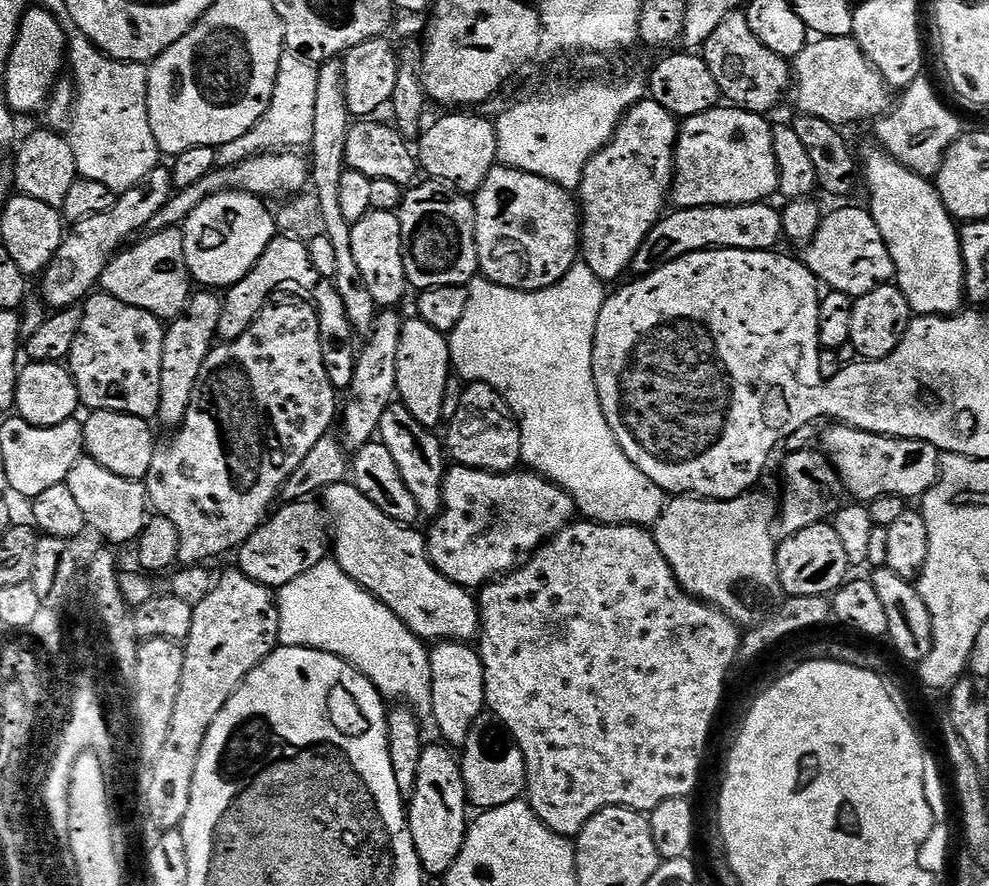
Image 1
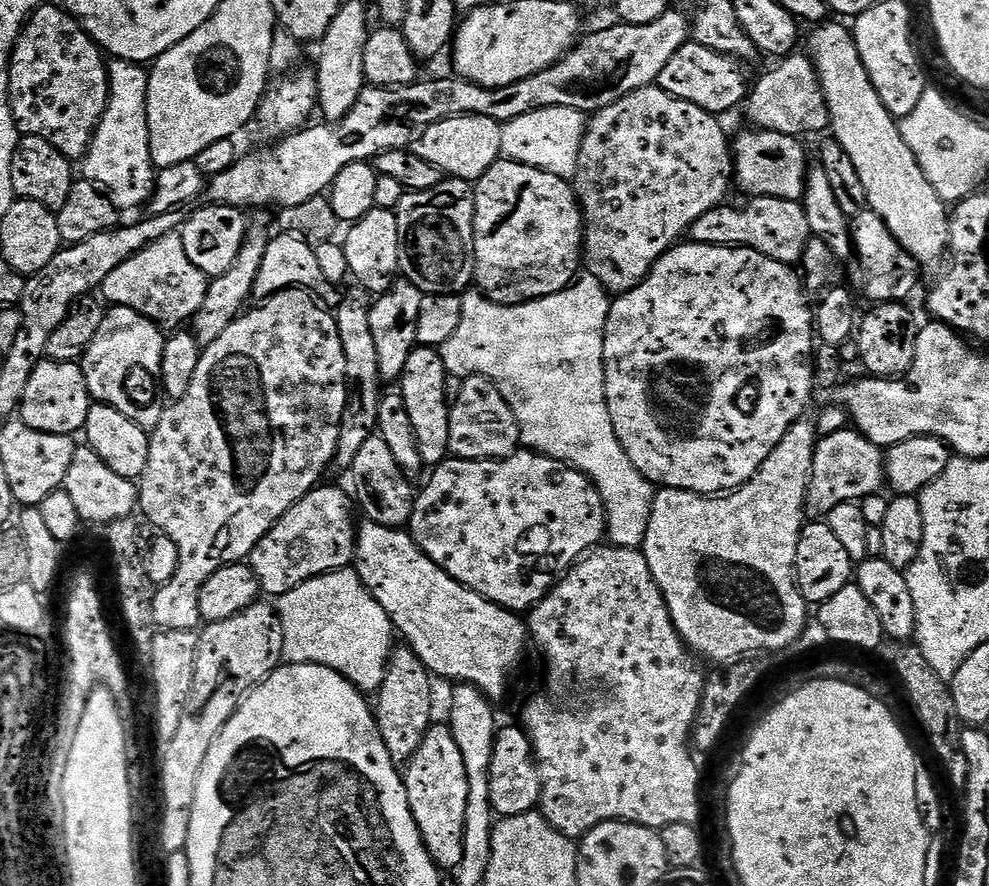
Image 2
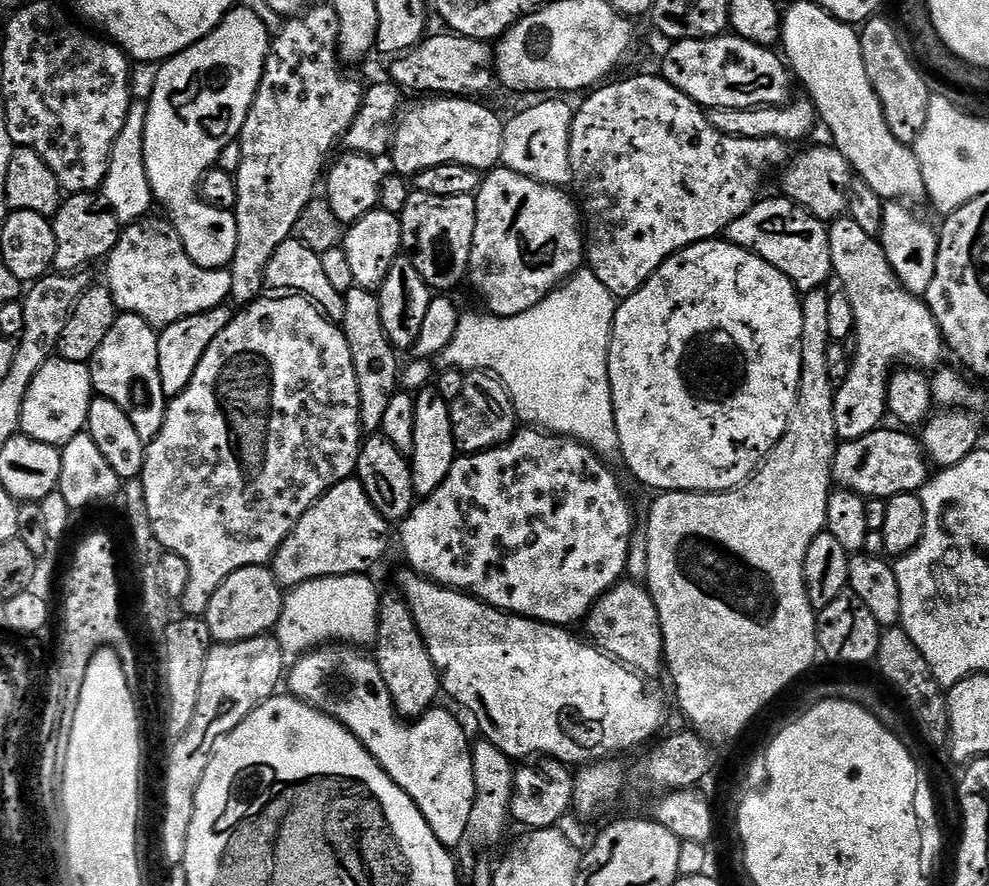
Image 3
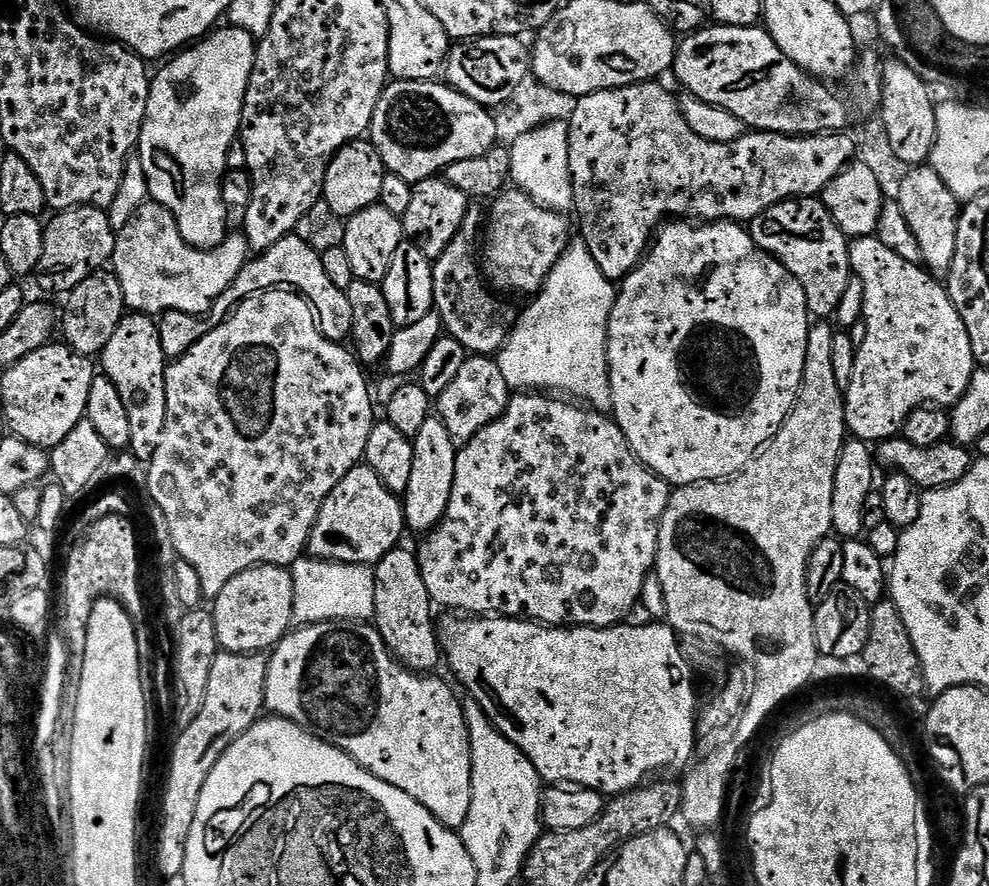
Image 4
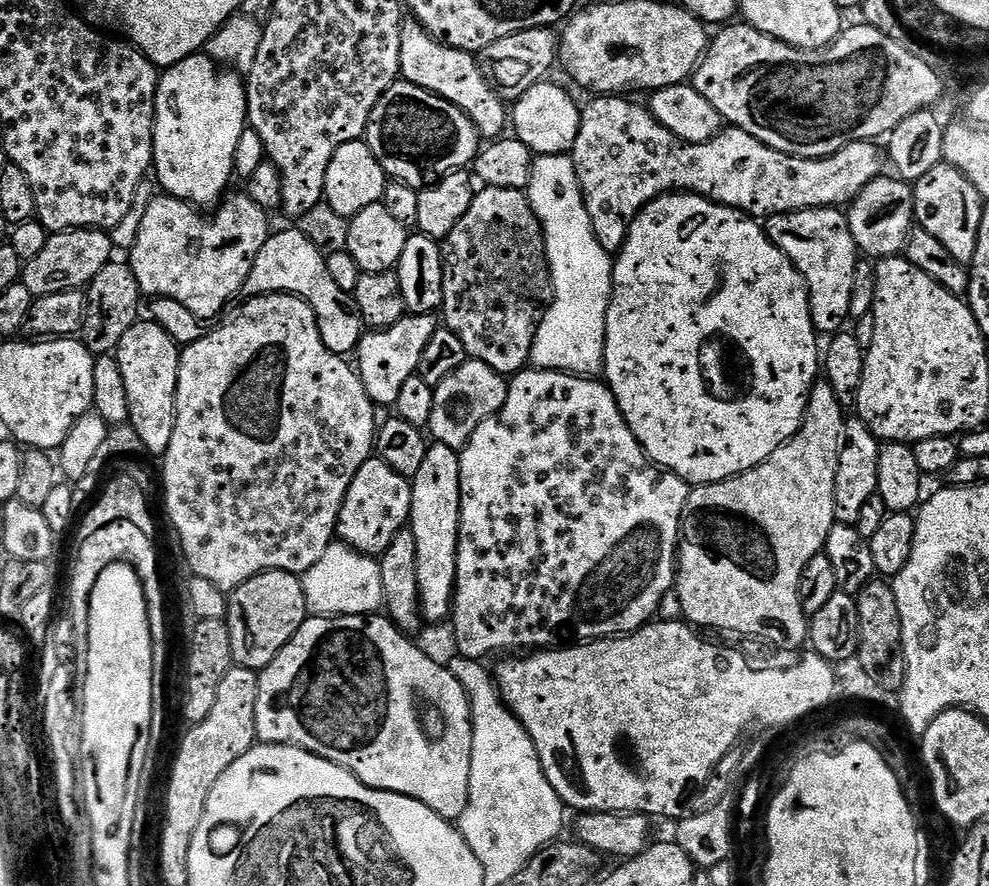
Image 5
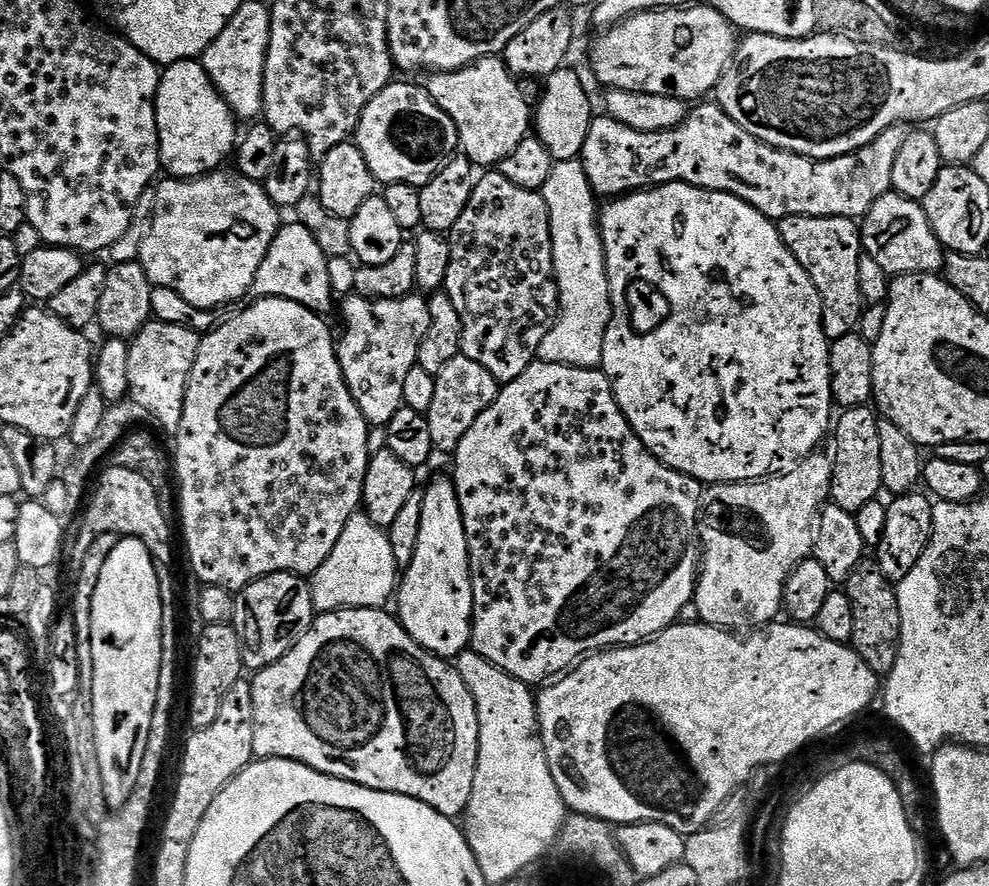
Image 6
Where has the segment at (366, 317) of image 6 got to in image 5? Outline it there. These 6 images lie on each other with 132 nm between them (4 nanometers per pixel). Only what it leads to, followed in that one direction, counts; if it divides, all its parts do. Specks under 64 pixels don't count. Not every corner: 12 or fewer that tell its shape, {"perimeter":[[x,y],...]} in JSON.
{"perimeter":[[406,314],[365,331],[354,364],[377,406],[395,406],[438,320]]}

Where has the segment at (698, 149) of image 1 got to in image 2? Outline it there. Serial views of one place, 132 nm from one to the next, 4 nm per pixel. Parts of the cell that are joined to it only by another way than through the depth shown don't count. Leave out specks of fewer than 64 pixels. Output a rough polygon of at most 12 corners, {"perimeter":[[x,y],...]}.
{"perimeter":[[751,130],[734,140],[734,180],[749,197],[799,201],[804,148]]}

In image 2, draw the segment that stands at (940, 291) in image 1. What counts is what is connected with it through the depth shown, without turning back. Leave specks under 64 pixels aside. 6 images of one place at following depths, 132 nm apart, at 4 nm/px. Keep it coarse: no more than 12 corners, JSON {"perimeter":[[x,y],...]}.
{"perimeter":[[817,23],[811,67],[871,212],[921,269],[949,209],[870,82],[856,39]]}

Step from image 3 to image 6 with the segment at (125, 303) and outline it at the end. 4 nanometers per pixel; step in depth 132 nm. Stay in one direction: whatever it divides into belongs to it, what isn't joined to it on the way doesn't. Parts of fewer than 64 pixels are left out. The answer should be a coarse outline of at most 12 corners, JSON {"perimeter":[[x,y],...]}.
{"perimeter":[[235,170],[164,178],[138,259],[217,310],[247,297],[282,227]]}

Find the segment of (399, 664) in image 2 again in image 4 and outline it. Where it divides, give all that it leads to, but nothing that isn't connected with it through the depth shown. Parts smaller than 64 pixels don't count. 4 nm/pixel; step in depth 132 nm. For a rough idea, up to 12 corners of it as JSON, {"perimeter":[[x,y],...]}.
{"perimeter":[[420,557],[374,565],[374,626],[412,672],[442,664]]}

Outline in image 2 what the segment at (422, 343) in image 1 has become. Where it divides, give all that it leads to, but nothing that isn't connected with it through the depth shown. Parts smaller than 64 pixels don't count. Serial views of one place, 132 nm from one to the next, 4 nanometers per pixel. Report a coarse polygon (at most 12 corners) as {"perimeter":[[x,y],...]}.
{"perimeter":[[417,346],[398,394],[420,457],[450,456],[450,402],[439,351]]}

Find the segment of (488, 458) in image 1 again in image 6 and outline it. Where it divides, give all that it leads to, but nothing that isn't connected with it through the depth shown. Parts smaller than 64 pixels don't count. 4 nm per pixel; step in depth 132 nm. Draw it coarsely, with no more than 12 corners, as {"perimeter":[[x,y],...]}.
{"perimeter":[[463,354],[435,378],[432,447],[452,454],[502,385]]}

